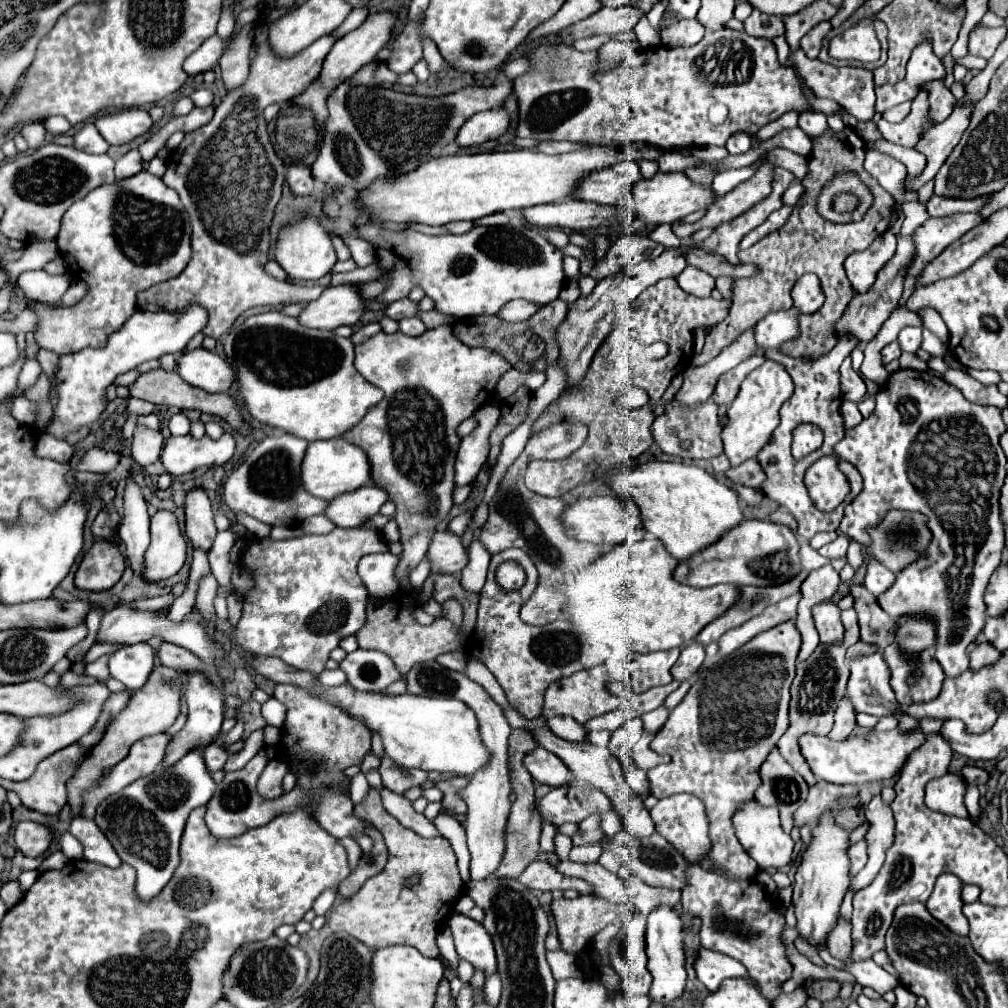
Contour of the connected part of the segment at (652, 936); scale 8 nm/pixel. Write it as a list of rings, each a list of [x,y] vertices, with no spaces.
[[[658,906],[648,916],[646,926],[646,956],[648,956],[648,968],[654,978],[652,988],[648,992],[648,998],[670,1006],[672,1000],[676,1000],[684,992],[686,984],[686,970],[684,970],[684,952],[682,952],[682,928],[684,918],[670,906]]]

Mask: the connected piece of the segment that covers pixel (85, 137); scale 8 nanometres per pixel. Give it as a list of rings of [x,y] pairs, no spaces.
[[[86,122],[82,130],[74,134],[74,148],[90,154],[104,154],[108,150],[108,142],[100,136],[92,122]]]

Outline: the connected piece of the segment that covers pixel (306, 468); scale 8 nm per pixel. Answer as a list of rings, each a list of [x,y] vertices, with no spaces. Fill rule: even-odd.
[[[344,438],[314,442],[308,446],[304,462],[302,462],[302,482],[310,494],[324,498],[324,500],[334,500],[336,496],[344,492],[352,492],[362,486],[370,486],[372,474],[370,474],[368,456],[364,454],[360,446],[354,446]]]

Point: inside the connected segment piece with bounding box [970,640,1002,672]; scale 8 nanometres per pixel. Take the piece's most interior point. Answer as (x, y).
(982, 656)

